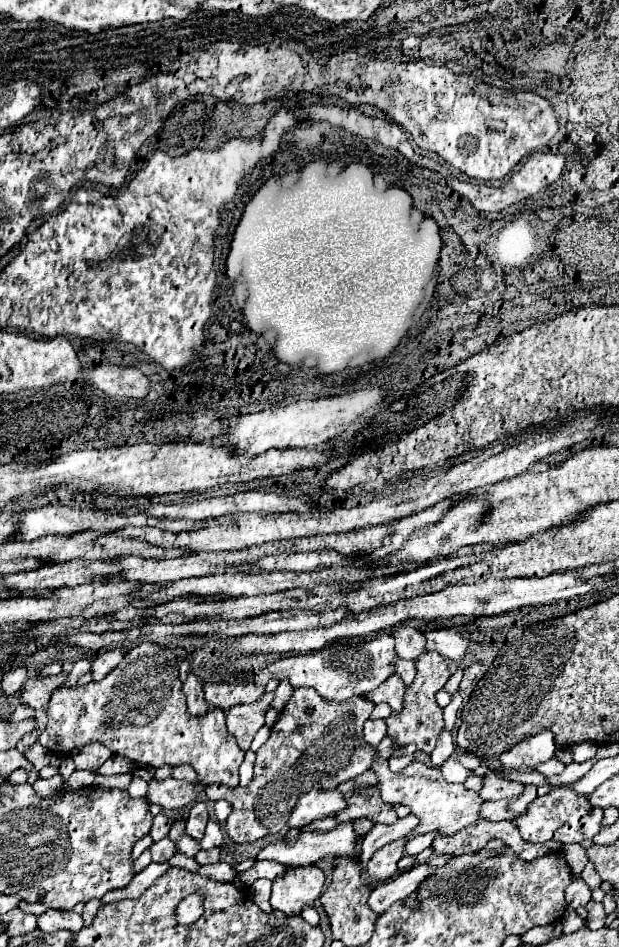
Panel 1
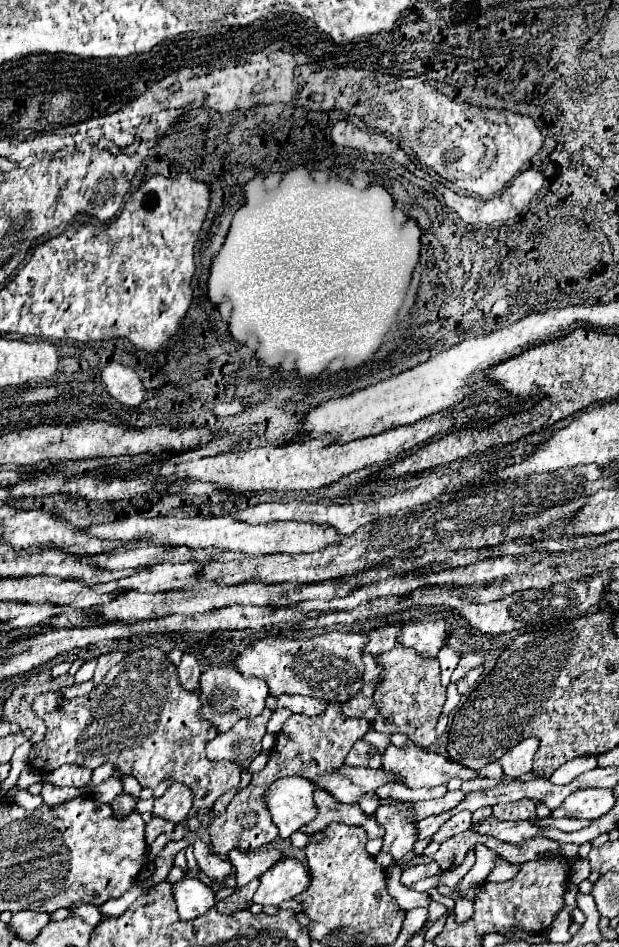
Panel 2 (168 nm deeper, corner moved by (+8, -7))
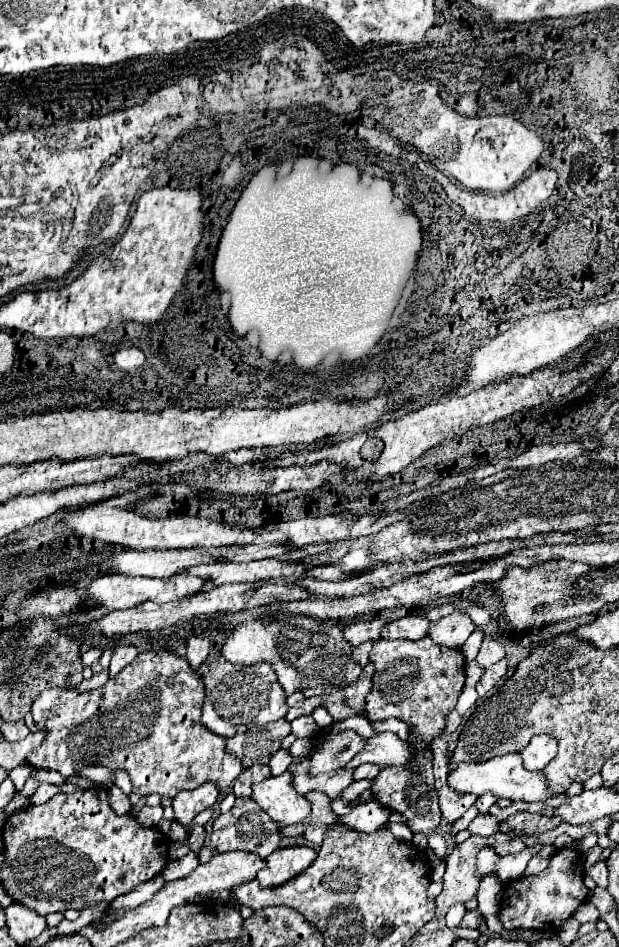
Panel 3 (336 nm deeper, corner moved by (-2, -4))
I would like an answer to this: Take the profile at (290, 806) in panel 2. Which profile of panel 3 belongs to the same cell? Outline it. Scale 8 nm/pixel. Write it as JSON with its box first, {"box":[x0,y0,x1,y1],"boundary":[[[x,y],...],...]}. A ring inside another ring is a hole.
{"box":[252,772,310,826],"boundary":[[[288,772],[266,778],[264,782],[252,786],[252,798],[278,826],[298,824],[310,814],[308,800],[296,794],[292,774]]]}

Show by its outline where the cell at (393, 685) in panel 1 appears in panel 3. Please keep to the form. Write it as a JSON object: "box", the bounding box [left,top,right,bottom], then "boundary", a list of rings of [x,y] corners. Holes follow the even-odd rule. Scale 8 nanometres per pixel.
{"box":[286,663,375,722],"boundary":[[[369,663],[363,668],[363,671],[356,682],[356,688],[353,688],[353,683],[348,688],[336,690],[334,694],[330,694],[328,698],[318,698],[318,696],[305,698],[302,708],[290,708],[286,720],[292,722],[298,716],[310,714],[316,706],[326,706],[328,712],[332,714],[332,718],[336,722],[346,720],[350,716],[362,716],[366,702],[366,695],[372,687],[372,679],[375,674],[375,668],[372,663]]]}

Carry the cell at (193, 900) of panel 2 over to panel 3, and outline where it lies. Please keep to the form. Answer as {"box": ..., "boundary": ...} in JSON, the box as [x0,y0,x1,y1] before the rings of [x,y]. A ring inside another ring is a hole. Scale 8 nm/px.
{"box":[110,874,166,912],"boundary":[[[158,874],[156,878],[148,880],[148,882],[142,882],[140,886],[136,886],[134,890],[114,898],[110,902],[110,910],[116,910],[116,912],[124,912],[124,910],[130,910],[134,906],[140,906],[144,902],[148,902],[148,898],[152,898],[152,894],[156,894],[162,886],[166,884],[166,880],[162,878],[162,874]]]}

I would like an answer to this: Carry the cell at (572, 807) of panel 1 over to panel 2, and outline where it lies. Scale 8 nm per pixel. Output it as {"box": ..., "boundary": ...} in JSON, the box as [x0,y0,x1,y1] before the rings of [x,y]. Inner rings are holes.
{"box":[472,817,542,843],"boundary":[[[494,817],[472,825],[472,829],[480,835],[488,835],[506,843],[522,843],[528,839],[536,839],[542,831],[542,827],[530,825],[530,821],[498,821]]]}

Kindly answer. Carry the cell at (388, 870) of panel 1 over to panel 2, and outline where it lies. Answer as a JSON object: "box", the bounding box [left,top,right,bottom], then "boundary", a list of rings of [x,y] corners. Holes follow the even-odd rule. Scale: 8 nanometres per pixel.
{"box":[374,799,418,859],"boundary":[[[380,799],[380,805],[374,813],[376,821],[386,829],[382,853],[390,853],[394,855],[394,859],[402,859],[406,853],[410,853],[418,839],[416,821],[402,815],[398,803],[400,801],[396,799]]]}

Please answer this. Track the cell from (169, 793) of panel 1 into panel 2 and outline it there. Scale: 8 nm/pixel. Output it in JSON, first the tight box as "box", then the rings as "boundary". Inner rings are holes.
{"box":[154,785,194,823],"boundary":[[[170,785],[168,791],[154,801],[154,815],[172,823],[180,823],[192,809],[192,797],[194,795],[190,789],[186,789],[186,785]]]}

